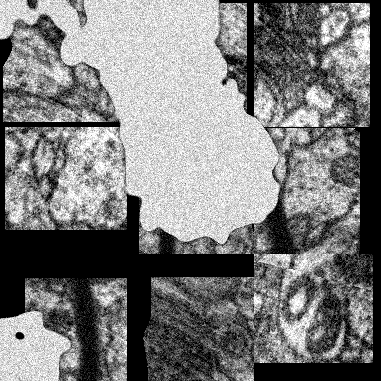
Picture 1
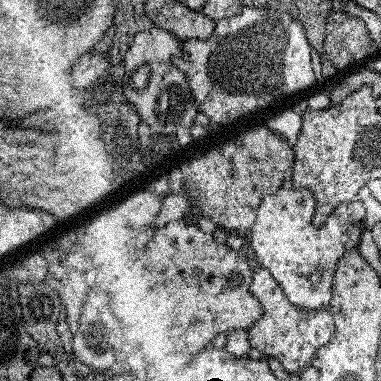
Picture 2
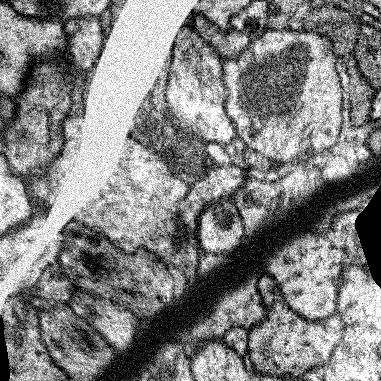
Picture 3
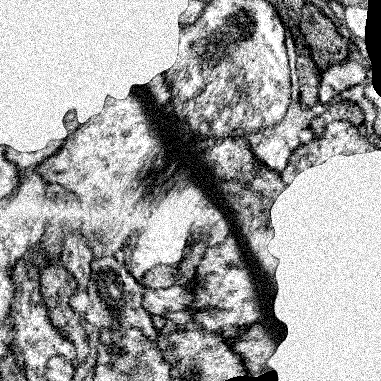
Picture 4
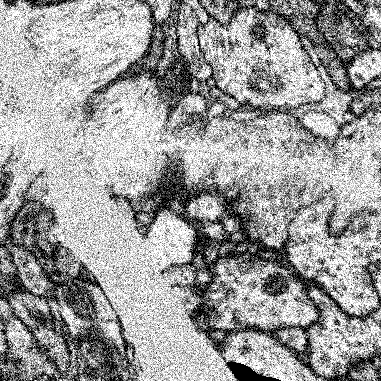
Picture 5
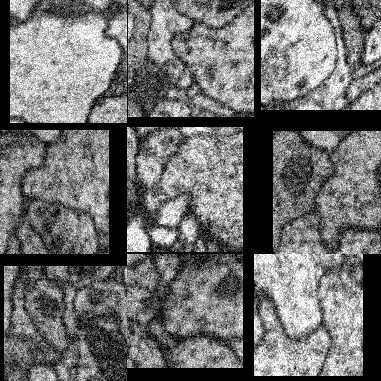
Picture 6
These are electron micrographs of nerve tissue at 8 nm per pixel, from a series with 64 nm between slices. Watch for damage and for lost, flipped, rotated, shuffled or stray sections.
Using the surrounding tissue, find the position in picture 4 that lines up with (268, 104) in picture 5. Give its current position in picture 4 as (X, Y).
(226, 125)

